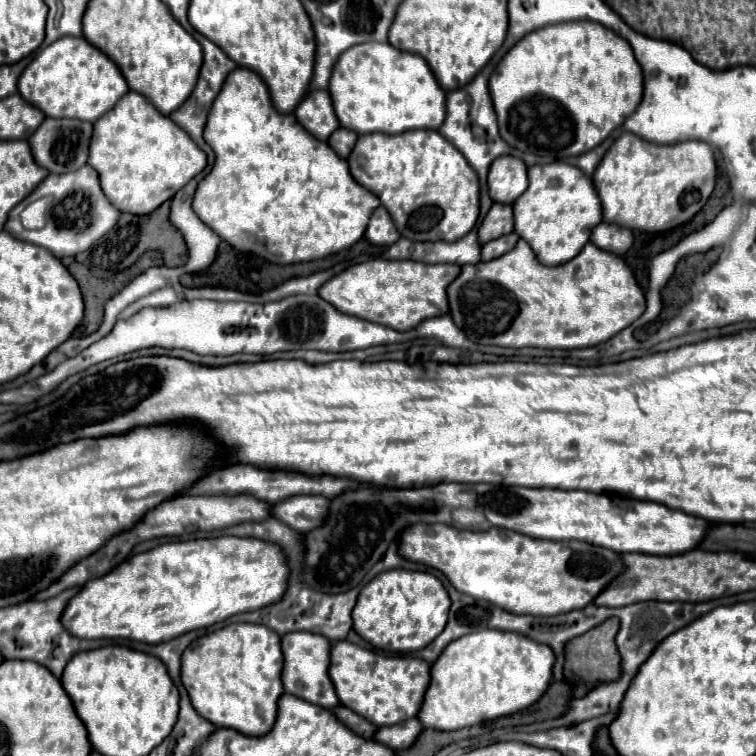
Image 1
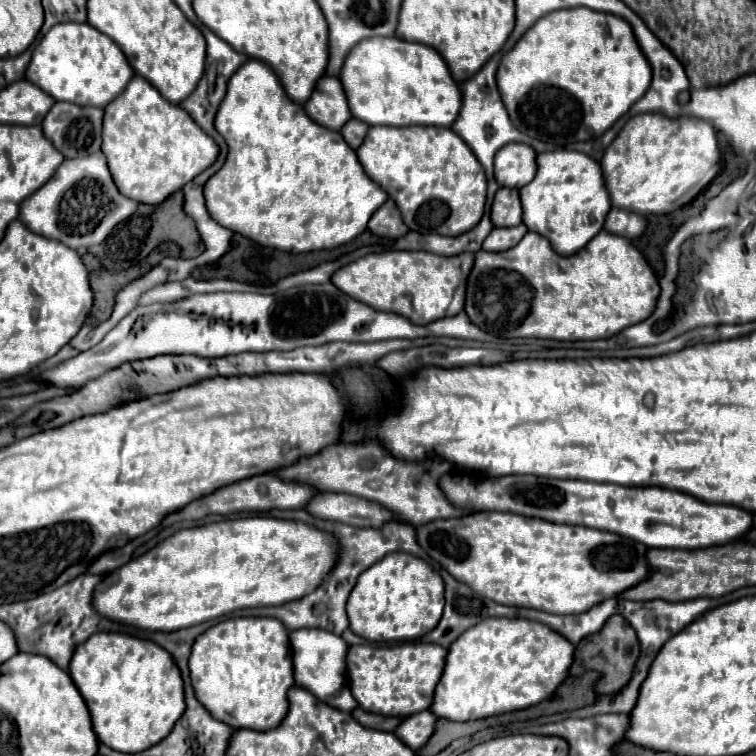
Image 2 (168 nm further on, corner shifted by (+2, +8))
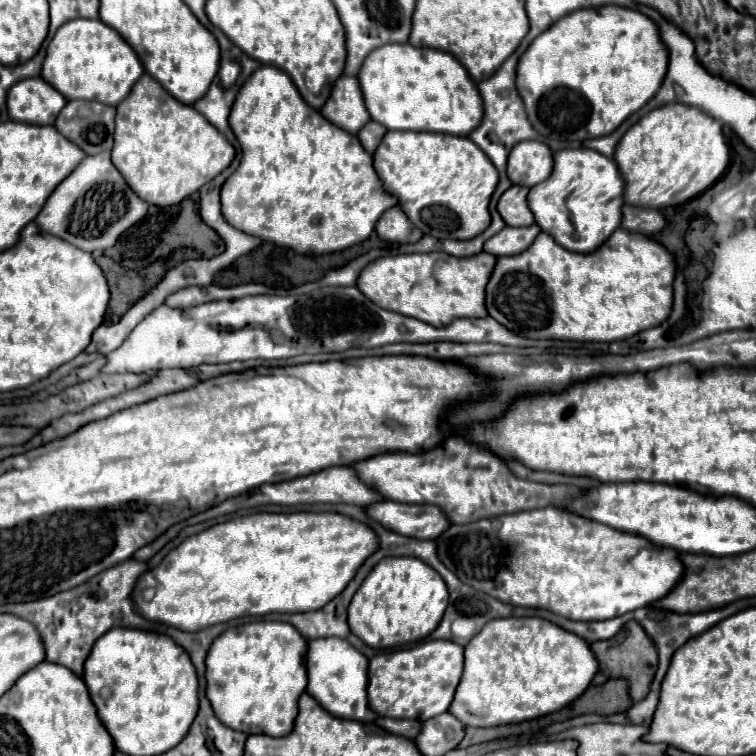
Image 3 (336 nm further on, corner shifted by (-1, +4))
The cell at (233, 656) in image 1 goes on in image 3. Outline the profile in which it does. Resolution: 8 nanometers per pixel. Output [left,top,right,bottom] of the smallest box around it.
[206,622,306,736]

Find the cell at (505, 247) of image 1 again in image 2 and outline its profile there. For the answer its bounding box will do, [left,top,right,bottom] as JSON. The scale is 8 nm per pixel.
[483,226,527,252]

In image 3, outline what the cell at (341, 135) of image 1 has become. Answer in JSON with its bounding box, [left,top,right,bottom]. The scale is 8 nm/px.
[356,120,386,154]

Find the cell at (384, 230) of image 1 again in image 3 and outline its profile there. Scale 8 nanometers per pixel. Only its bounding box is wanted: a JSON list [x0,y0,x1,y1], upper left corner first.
[376,206,422,242]

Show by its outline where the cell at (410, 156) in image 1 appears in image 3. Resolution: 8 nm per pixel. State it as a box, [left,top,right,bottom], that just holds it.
[372,130,498,240]

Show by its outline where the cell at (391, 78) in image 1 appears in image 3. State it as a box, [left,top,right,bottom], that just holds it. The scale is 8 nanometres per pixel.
[358,44,482,136]

